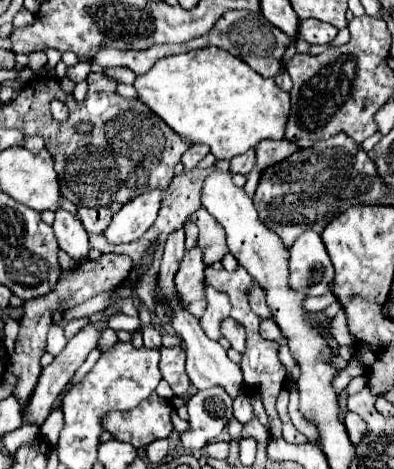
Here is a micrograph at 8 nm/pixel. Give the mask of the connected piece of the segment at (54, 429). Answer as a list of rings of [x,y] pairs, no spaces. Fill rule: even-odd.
[[[53,409],[51,415],[47,417],[47,421],[41,425],[41,435],[47,439],[47,443],[51,443],[51,447],[55,447],[62,429],[63,411],[61,409]]]

